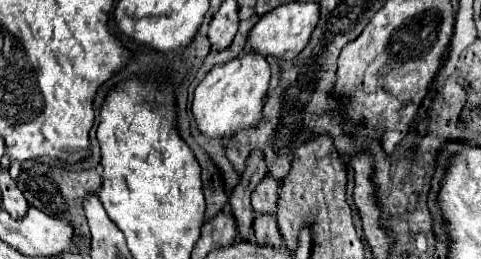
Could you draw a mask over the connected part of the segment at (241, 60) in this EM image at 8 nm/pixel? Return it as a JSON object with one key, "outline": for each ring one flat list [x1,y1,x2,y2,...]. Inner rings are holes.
{"outline":[[241,54,231,62,215,66,195,88,193,116,197,128,207,138,227,138,243,130,255,130,263,120,263,98,271,80,271,66,259,54]]}

